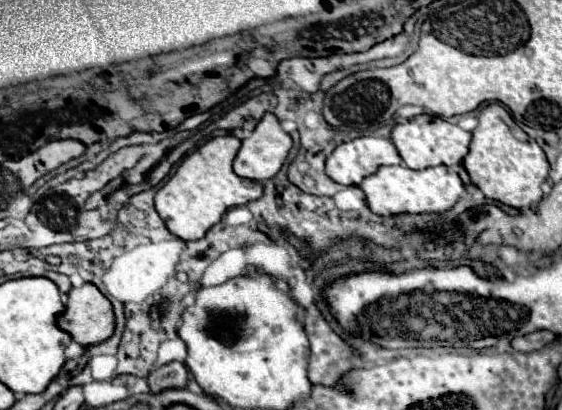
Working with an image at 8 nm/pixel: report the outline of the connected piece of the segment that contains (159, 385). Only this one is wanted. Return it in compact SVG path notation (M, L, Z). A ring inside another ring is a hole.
M169 363L159 369L153 369L147 377L151 391L163 391L167 387L185 387L187 383L187 369L183 363Z

